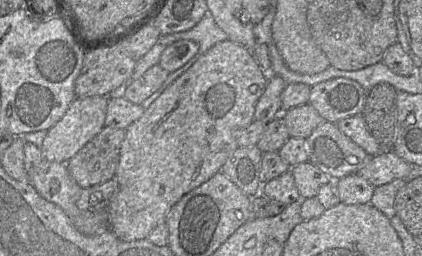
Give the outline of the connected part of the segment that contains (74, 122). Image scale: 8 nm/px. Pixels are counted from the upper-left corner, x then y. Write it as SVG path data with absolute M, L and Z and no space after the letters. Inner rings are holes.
M108 97L75 98L63 117L47 131L41 146L44 160L67 163L82 147L105 126Z

